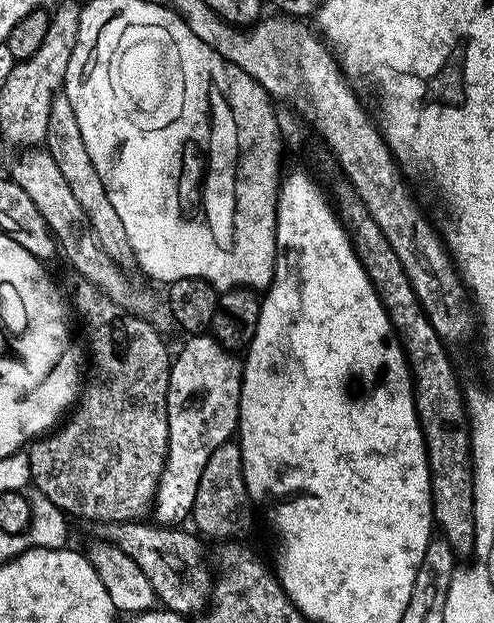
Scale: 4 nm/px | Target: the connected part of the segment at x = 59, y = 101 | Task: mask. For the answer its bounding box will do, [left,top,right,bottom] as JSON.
[44,93,135,269]

